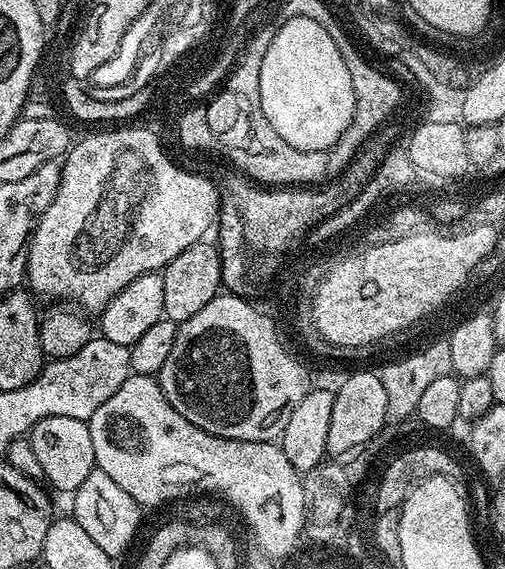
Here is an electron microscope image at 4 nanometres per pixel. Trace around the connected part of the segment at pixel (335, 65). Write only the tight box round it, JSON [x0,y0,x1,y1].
[260,18,355,152]

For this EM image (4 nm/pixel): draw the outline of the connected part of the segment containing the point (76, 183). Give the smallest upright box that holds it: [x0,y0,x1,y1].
[27,132,220,314]

